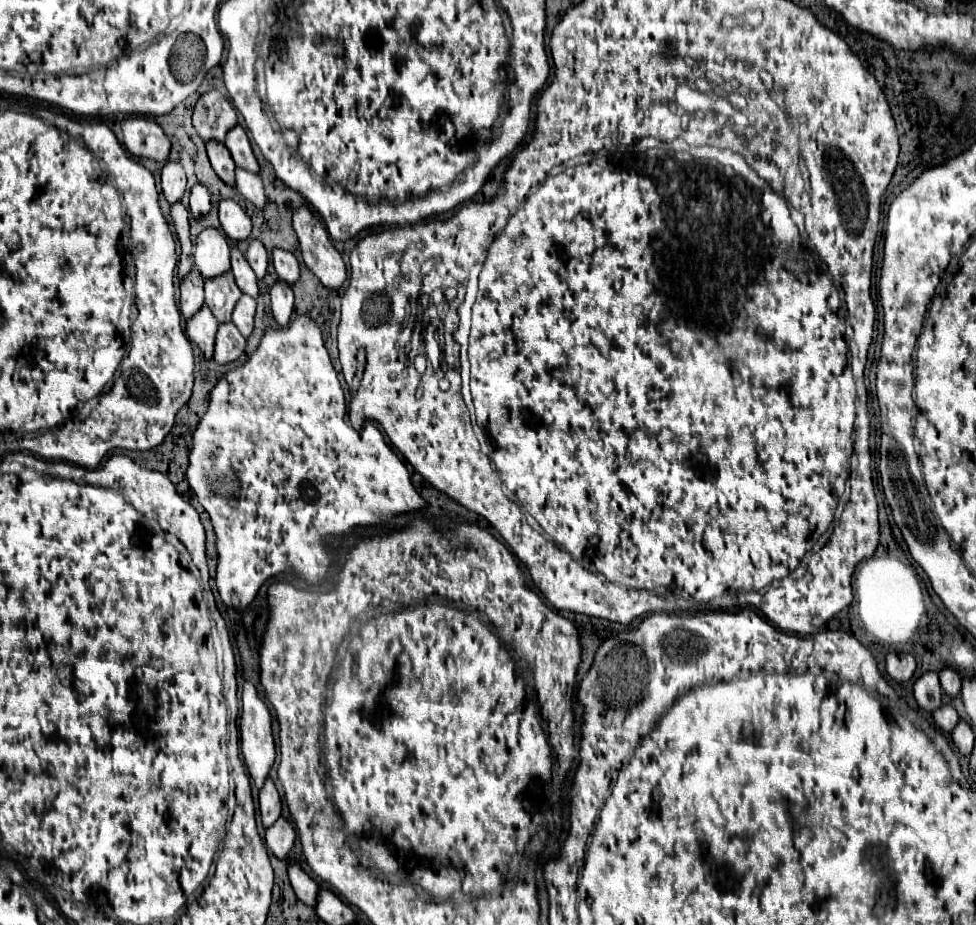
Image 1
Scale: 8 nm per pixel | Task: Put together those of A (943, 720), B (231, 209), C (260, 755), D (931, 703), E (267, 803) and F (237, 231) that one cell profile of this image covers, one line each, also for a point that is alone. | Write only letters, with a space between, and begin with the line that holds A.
A
B F
C
D
E

